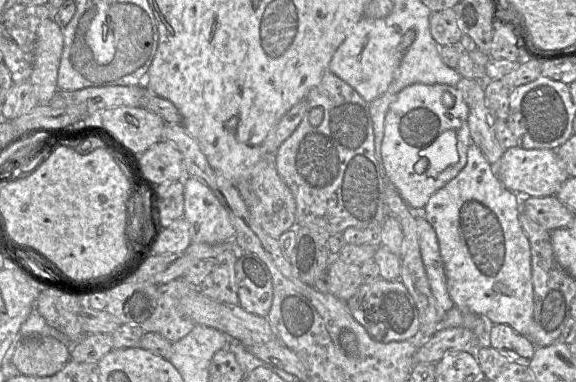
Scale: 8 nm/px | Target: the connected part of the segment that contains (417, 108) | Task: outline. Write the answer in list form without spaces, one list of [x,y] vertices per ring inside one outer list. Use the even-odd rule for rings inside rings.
[[[415,83],[412,85],[409,85],[405,87],[403,90],[401,90],[395,100],[391,103],[386,116],[385,116],[385,122],[384,122],[384,136],[382,139],[382,144],[381,144],[381,155],[382,155],[382,162],[384,166],[384,172],[388,179],[391,181],[391,183],[396,187],[398,192],[400,193],[401,197],[405,201],[405,203],[412,209],[412,210],[421,210],[425,207],[427,202],[429,201],[430,197],[437,192],[440,188],[445,186],[450,180],[455,178],[458,173],[464,168],[464,166],[467,163],[467,151],[469,146],[472,144],[471,142],[471,137],[470,137],[470,131],[468,127],[468,115],[469,115],[469,107],[467,103],[465,102],[462,93],[457,89],[456,86],[448,85],[448,84],[422,84],[422,83]],[[446,130],[453,130],[456,133],[456,138],[457,138],[457,152],[459,155],[459,160],[457,163],[448,166],[445,170],[440,172],[437,176],[428,176],[425,171],[427,170],[427,162],[424,160],[424,157],[420,155],[420,152],[428,147],[430,144],[432,144],[444,131]]]

